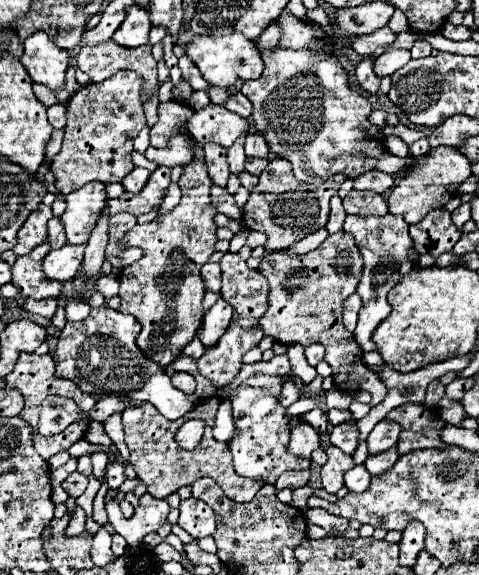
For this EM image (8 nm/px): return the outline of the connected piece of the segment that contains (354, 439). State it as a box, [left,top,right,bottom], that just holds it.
[330,422,358,454]

